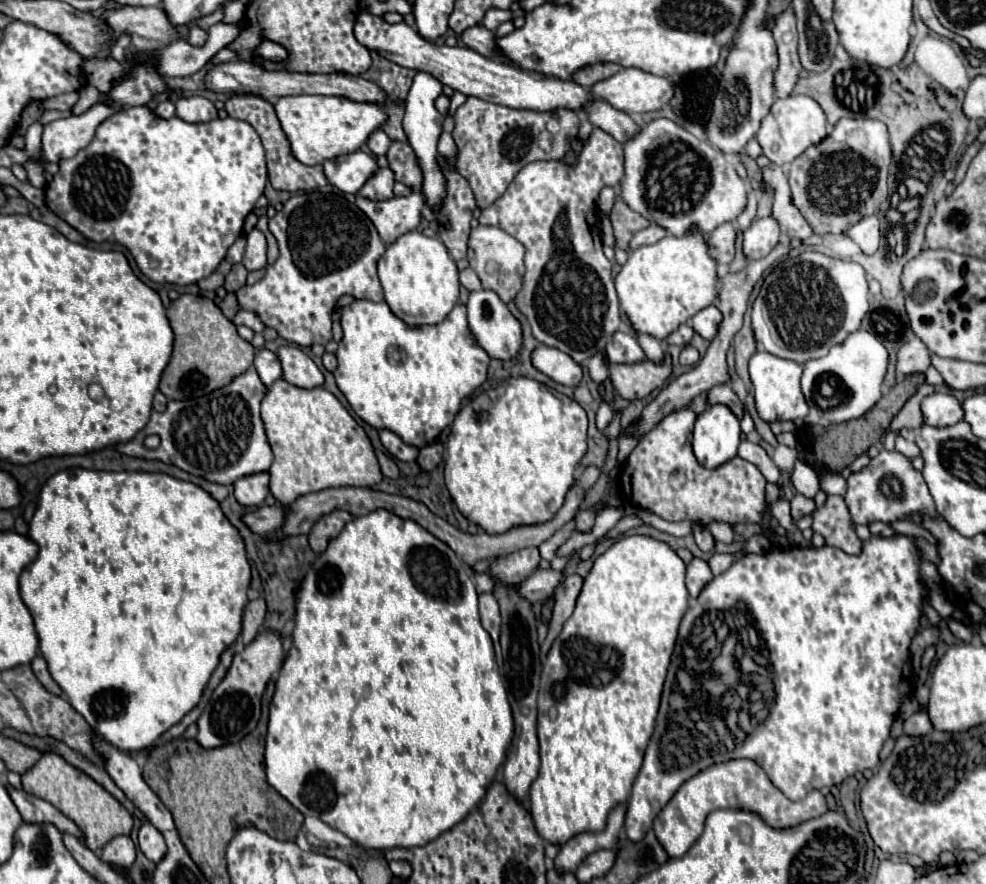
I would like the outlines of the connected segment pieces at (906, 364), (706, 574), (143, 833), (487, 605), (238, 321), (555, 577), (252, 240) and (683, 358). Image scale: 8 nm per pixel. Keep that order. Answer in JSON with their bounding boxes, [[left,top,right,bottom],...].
[[895,339,931,381],[687,557,713,599],[137,821,167,863],[479,593,499,641],[233,310,265,333],[519,569,563,603],[243,229,267,271],[679,345,699,367]]

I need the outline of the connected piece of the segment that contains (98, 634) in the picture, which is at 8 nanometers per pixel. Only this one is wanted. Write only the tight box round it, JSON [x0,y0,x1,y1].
[21,469,251,751]

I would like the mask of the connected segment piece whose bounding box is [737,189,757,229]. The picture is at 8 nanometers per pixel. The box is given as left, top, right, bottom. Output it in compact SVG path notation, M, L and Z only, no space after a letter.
M751 189L749 195L747 195L747 205L745 205L743 213L737 217L741 229L747 229L747 227L751 225L751 221L755 219L755 211L757 211L757 195L755 195L755 191Z

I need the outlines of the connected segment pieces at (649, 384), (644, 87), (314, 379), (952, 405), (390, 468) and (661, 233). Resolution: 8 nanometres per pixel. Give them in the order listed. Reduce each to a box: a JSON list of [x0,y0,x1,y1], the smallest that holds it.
[[609,357,671,399],[591,67,673,113],[277,345,323,387],[921,393,963,427],[375,450,400,479],[629,225,667,249]]

